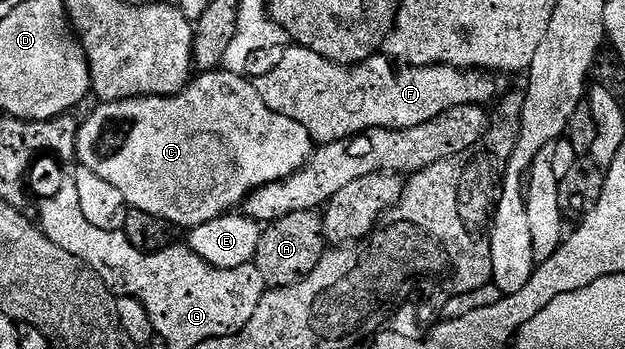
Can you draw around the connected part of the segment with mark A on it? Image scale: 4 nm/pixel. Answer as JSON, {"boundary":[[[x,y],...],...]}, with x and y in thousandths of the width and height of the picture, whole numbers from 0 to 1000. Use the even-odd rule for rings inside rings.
{"boundary":[[[507,602],[470,605],[451,628],[434,636],[418,665],[406,756],[419,788],[424,819],[469,817],[483,802],[517,742],[522,722],[522,670],[517,619]]]}

